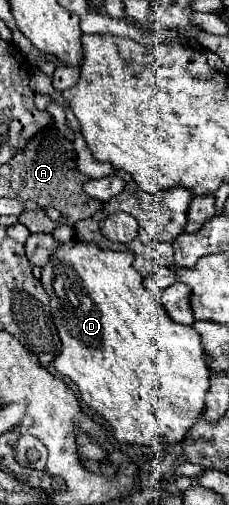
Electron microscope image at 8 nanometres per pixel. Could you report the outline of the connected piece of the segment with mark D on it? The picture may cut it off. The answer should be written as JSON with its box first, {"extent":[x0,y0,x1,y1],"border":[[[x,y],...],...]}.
{"extent":[42,242,210,446],"border":[[[66,242],[58,248],[58,252],[54,254],[54,258],[50,258],[50,262],[42,268],[42,286],[50,298],[50,310],[52,310],[52,320],[58,328],[60,340],[62,340],[62,354],[54,360],[54,368],[62,374],[68,376],[80,390],[80,398],[82,402],[94,410],[96,414],[100,414],[108,424],[110,424],[110,432],[114,436],[116,442],[124,442],[124,444],[142,444],[142,446],[152,446],[156,440],[166,438],[166,444],[178,444],[186,438],[188,430],[196,424],[196,420],[202,416],[202,412],[206,410],[206,394],[210,388],[210,372],[206,366],[206,356],[204,356],[204,348],[200,342],[200,334],[192,328],[192,326],[184,326],[184,324],[176,324],[158,304],[158,298],[146,290],[142,286],[142,276],[132,268],[134,262],[134,254],[130,252],[106,252],[100,250],[98,246],[88,246],[86,242]]]}

